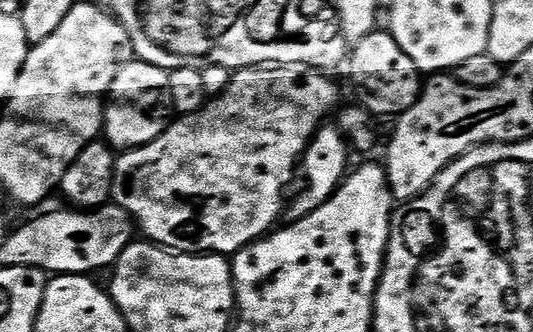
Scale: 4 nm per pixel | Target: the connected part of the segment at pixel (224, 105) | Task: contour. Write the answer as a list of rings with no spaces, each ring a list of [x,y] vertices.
[[[278,64],[275,66],[261,66],[259,68],[242,68],[231,73],[231,80],[226,86],[223,95],[209,99],[204,107],[189,116],[180,116],[169,123],[168,129],[154,142],[141,148],[124,150],[116,157],[114,178],[112,179],[111,203],[117,204],[132,216],[133,225],[138,229],[145,241],[151,242],[165,250],[177,254],[215,254],[231,257],[241,252],[247,244],[253,244],[271,233],[281,223],[286,212],[286,197],[292,179],[297,179],[298,165],[304,155],[306,146],[314,138],[314,134],[325,123],[328,115],[331,117],[337,111],[340,100],[340,88],[331,80],[331,75],[321,69],[302,66],[301,64]]]

